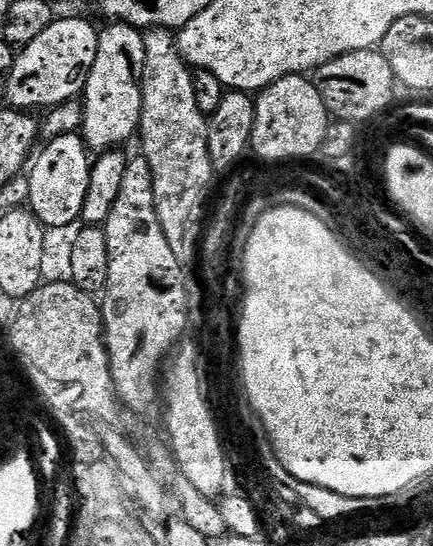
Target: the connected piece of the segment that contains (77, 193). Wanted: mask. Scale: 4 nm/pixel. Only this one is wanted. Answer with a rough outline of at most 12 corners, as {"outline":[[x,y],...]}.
{"outline":[[79,132],[56,137],[26,173],[45,230],[84,216],[94,161]]}

